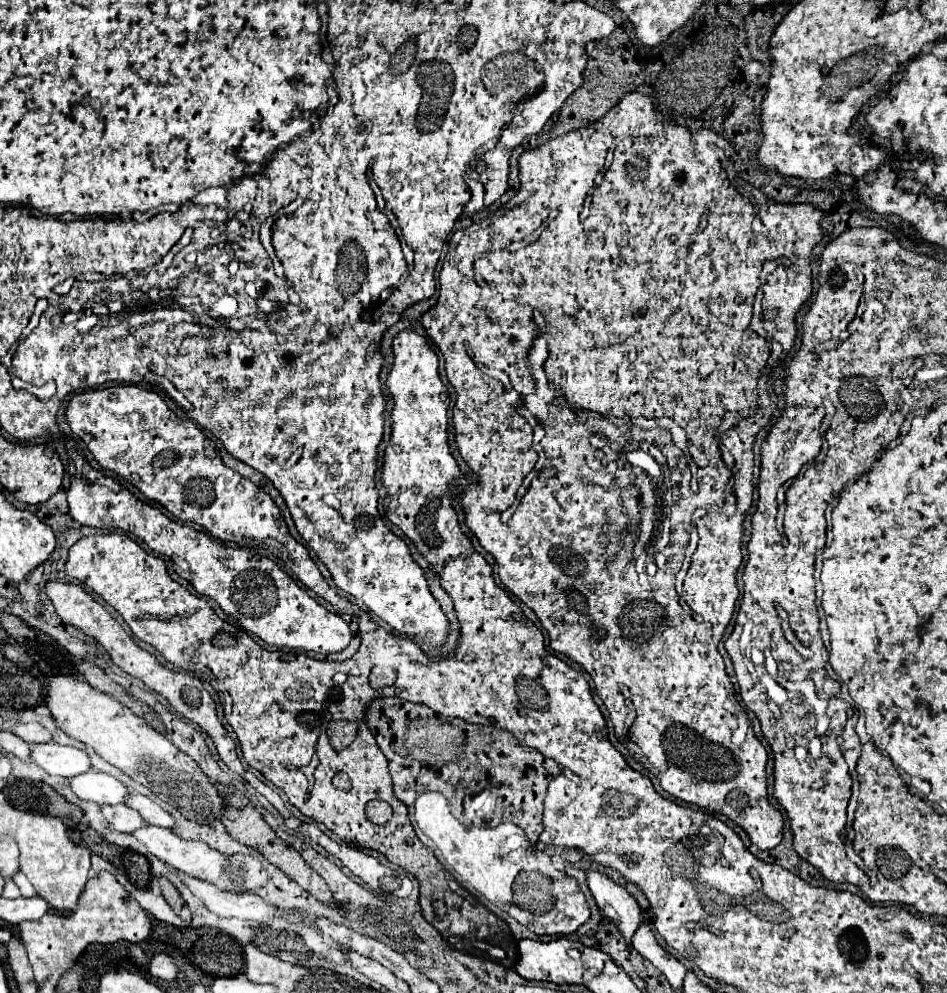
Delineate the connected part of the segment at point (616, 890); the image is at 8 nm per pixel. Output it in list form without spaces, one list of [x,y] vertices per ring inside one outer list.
[[[591,870],[587,872],[587,882],[599,906],[599,912],[619,928],[621,936],[631,946],[631,938],[635,930],[639,928],[639,924],[643,922],[643,916],[641,916],[641,910],[635,898],[623,886],[615,884],[605,874]]]

